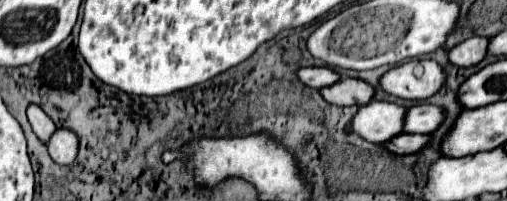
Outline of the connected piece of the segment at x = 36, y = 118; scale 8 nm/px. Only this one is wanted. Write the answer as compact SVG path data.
M28 105L28 121L30 121L30 125L32 125L32 129L34 129L34 133L38 135L38 139L40 141L48 141L48 137L54 133L52 129L56 129L56 125L54 125L54 121L38 107L38 105Z

